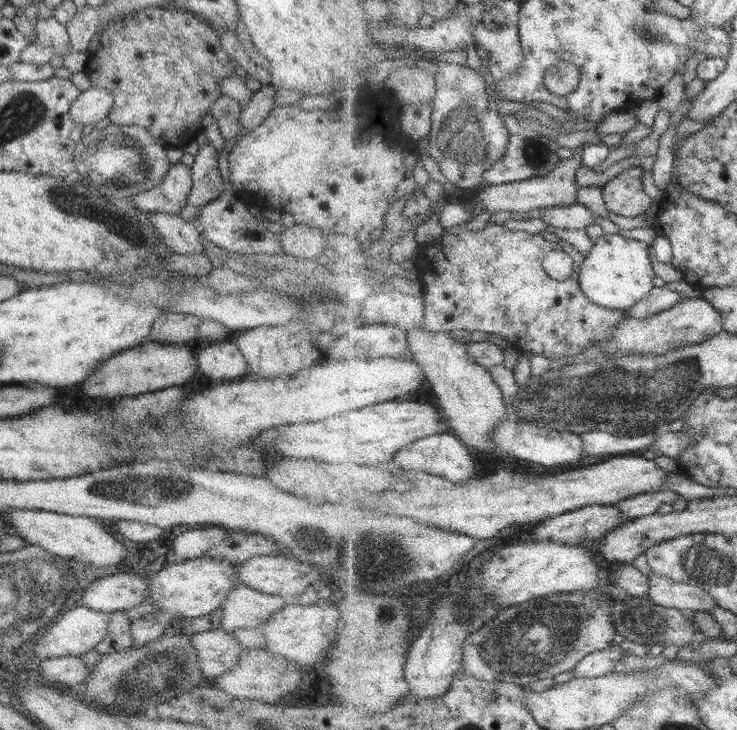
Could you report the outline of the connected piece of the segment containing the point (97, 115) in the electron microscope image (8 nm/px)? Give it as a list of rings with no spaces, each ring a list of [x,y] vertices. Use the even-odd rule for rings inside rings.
[[[89,87],[81,91],[79,96],[69,105],[68,115],[77,125],[93,126],[108,115],[112,105],[110,92]]]

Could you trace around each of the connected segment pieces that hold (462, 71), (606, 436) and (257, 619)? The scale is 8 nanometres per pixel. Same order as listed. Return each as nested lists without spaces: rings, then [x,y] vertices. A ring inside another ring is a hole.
[[[437,60],[437,94],[431,113],[431,131],[429,134],[430,156],[437,162],[443,176],[458,188],[473,188],[484,182],[484,172],[499,162],[509,147],[509,130],[503,124],[501,116],[489,108],[486,78],[479,71],[467,67]]]
[[[596,430],[581,434],[584,440],[586,456],[618,457],[628,455],[629,452],[651,449],[656,441],[656,433],[643,434],[636,437],[620,437],[607,430]]]
[[[238,581],[216,613],[215,623],[229,633],[237,628],[257,629],[284,606],[283,598],[257,592]]]

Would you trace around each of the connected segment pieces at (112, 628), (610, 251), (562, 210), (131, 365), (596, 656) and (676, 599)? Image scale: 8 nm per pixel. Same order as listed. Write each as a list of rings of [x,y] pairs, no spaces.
[[[114,611],[110,614],[107,634],[99,644],[95,645],[94,649],[99,654],[105,654],[134,647],[129,626],[130,621],[124,611]]]
[[[603,233],[580,266],[580,285],[585,296],[595,304],[610,309],[629,310],[642,301],[655,287],[653,262],[647,244],[622,235]]]
[[[577,202],[566,207],[547,207],[539,210],[535,215],[555,228],[583,230],[589,224],[593,224],[593,215],[596,214],[590,208]]]
[[[149,342],[137,346],[137,348],[129,348],[129,350],[115,353],[115,356],[109,357],[109,359],[99,363],[95,367],[95,371],[89,375],[83,382],[80,382],[80,391],[85,392],[87,396],[101,396],[101,398],[109,398],[106,402],[109,402],[111,398],[115,400],[117,396],[131,396],[144,394],[145,392],[155,392],[161,390],[161,388],[169,388],[183,384],[183,382],[189,382],[191,378],[198,378],[202,380],[201,376],[197,372],[197,360],[193,356],[193,352],[189,350],[189,347],[182,344],[159,344],[159,342]]]
[[[611,645],[605,650],[588,654],[573,670],[575,678],[597,678],[613,673],[617,662],[623,660],[626,653],[619,645]]]
[[[651,572],[649,578],[651,590],[648,598],[661,606],[677,608],[686,613],[713,610],[718,606],[718,600],[699,585],[678,583],[655,572]]]

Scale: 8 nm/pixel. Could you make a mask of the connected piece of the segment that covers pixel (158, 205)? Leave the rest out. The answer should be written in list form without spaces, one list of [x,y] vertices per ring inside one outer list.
[[[178,162],[171,164],[164,177],[153,188],[131,195],[129,202],[143,214],[145,212],[178,214],[186,205],[191,187],[190,168]]]

